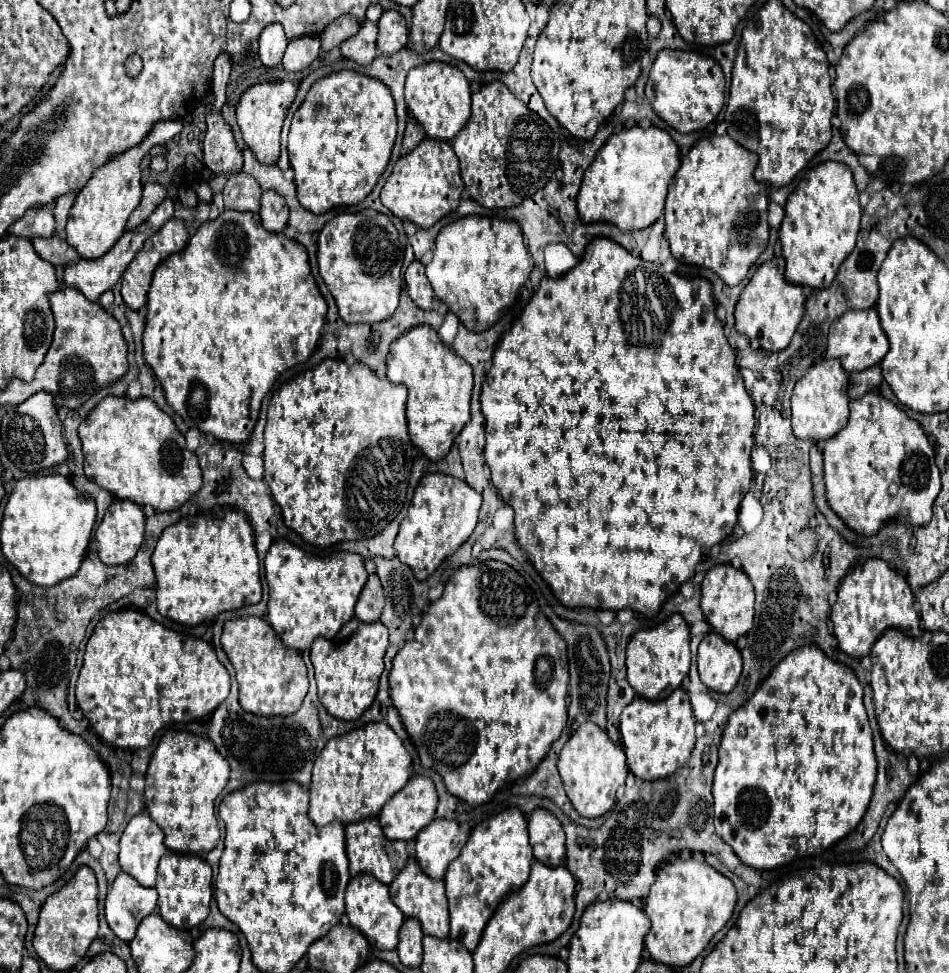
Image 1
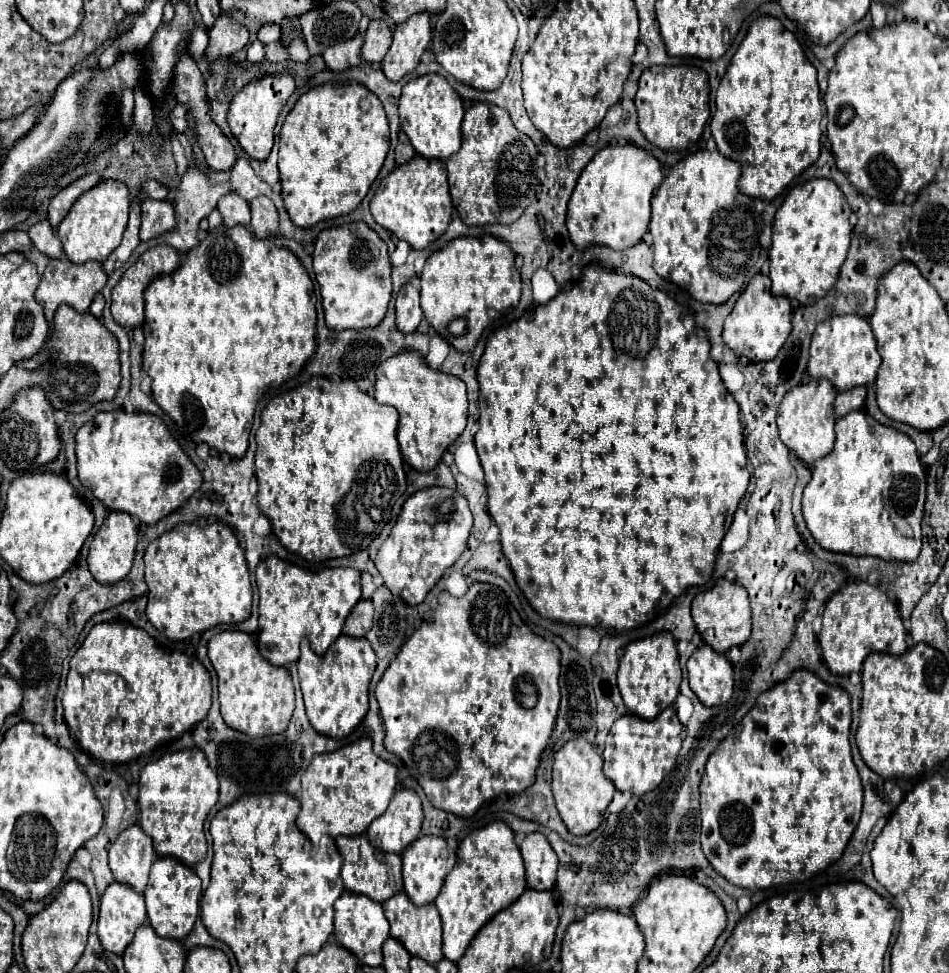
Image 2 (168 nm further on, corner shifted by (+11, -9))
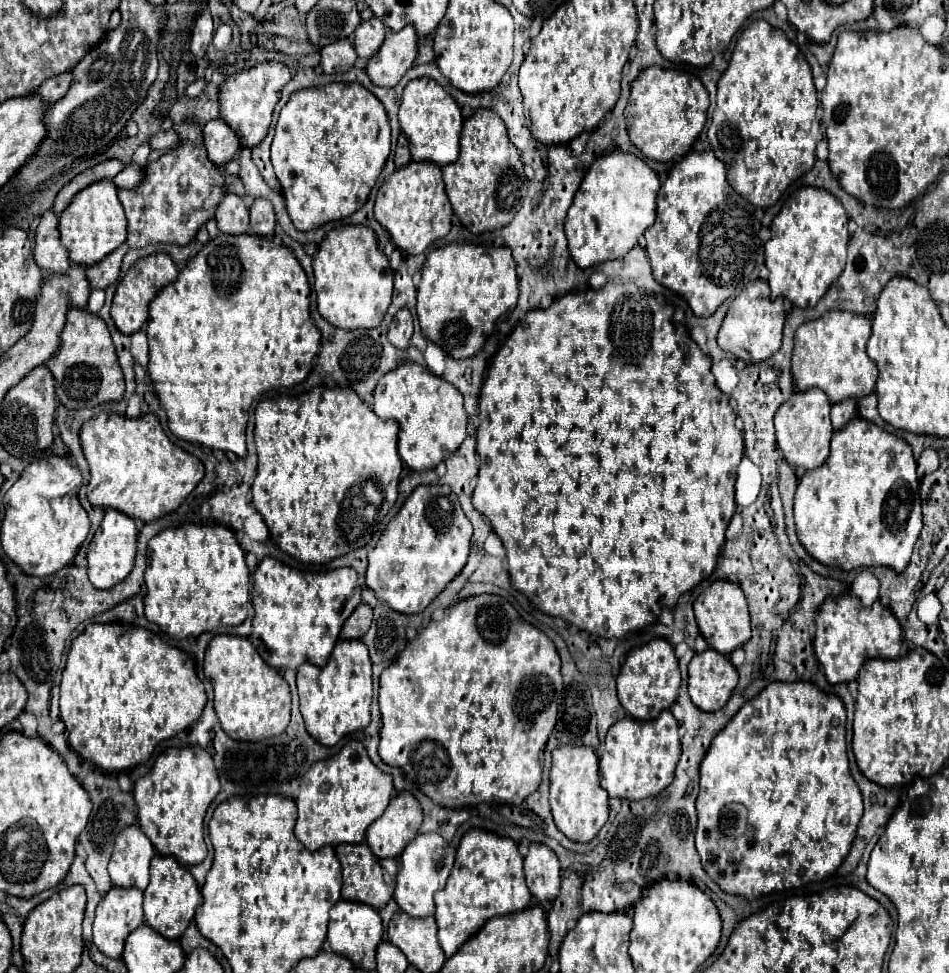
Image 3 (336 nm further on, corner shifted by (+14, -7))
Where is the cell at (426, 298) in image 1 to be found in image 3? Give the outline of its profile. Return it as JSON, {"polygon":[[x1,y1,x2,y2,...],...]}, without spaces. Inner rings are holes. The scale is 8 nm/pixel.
{"polygon":[[402,307,392,319,392,325,388,329,388,339,390,343,394,343,394,347,406,349,410,345,410,337,412,337,412,315,408,307]]}

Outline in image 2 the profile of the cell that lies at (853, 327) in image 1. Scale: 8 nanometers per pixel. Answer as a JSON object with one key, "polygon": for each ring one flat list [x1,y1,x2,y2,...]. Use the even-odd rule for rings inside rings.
{"polygon":[[835,315,821,321,813,333,807,373,813,379,829,379,841,391,857,385,869,385,877,377,881,357,877,353,875,337,867,319,859,315]]}

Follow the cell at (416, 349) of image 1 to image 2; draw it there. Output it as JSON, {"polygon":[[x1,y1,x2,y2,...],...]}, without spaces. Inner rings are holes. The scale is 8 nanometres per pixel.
{"polygon":[[403,351,377,367,375,399,399,411,397,439,403,459,417,471,431,471,467,425,465,383,431,369,417,351]]}

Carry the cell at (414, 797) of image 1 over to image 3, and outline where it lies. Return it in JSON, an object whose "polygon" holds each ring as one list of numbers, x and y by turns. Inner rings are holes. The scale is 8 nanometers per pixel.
{"polygon":[[410,791,390,799,390,807,378,823,366,829,366,843,378,857,400,857,404,847,418,835,422,825,422,809]]}

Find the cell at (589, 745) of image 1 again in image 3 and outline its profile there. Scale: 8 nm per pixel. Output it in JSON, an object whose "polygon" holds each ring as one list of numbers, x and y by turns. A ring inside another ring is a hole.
{"polygon":[[562,745,552,751,550,807,556,827,572,841,590,841,608,821,608,793,600,787,598,757,584,745]]}

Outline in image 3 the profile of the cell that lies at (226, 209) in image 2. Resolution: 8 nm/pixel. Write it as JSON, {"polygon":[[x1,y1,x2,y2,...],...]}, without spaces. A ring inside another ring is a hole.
{"polygon":[[226,193,216,209,218,229,222,233,240,235,248,231,248,205,242,197,234,193]]}

